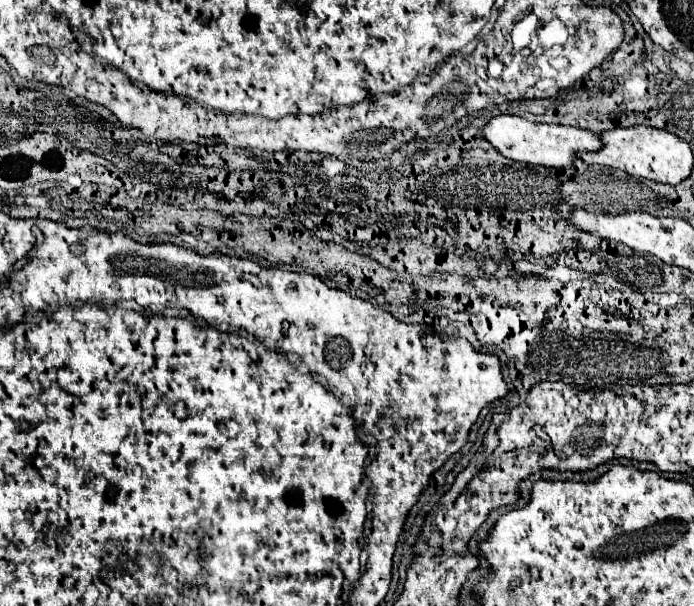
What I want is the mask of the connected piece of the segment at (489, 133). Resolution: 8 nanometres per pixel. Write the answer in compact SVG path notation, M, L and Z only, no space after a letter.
M494 116L480 130L480 134L504 158L524 162L524 164L550 166L550 168L568 168L568 166L572 166L578 152L600 150L600 146L602 146L598 134L594 134L594 132L588 132L582 128L572 128L572 126L558 126L558 124L536 124L536 122L528 122L520 116Z

